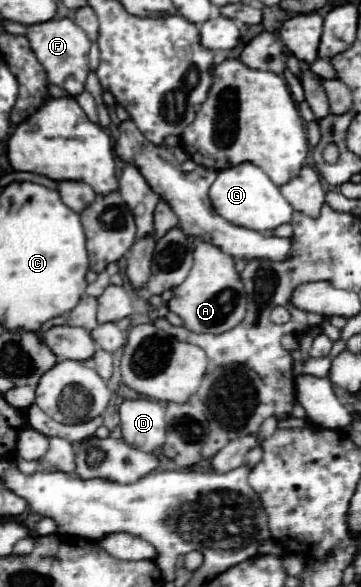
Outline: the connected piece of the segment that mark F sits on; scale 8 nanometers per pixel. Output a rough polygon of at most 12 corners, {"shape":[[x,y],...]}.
{"shape":[[71,19],[29,25],[49,83],[63,87],[91,41]]}

